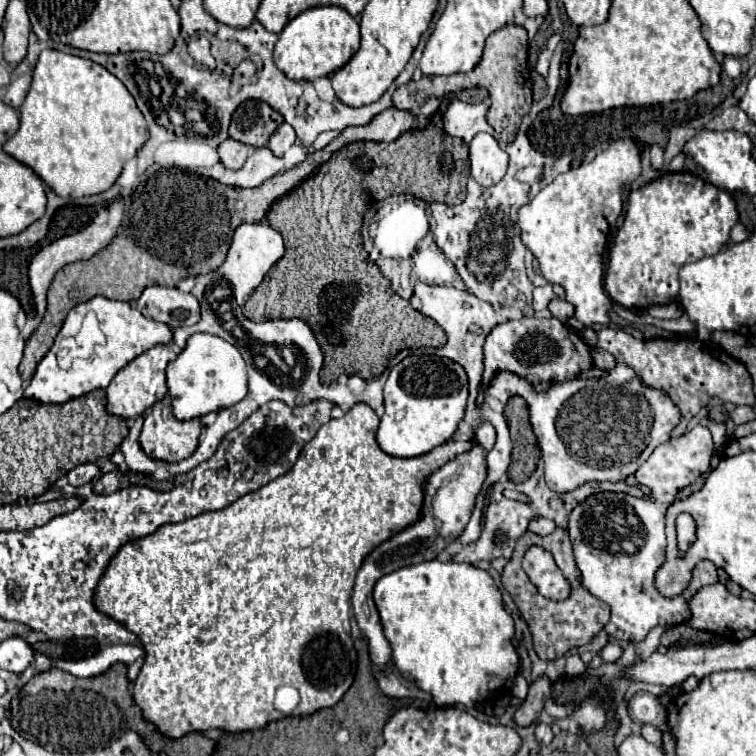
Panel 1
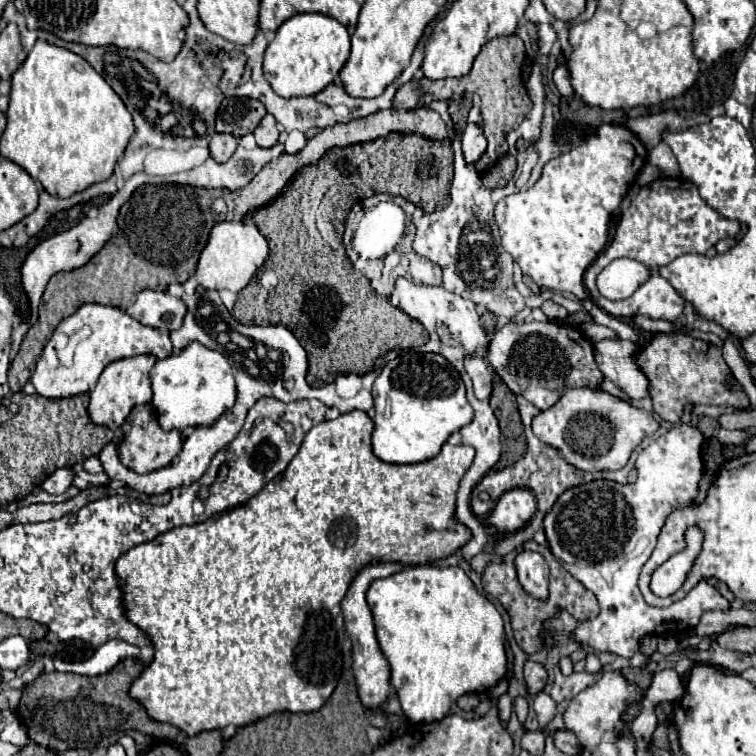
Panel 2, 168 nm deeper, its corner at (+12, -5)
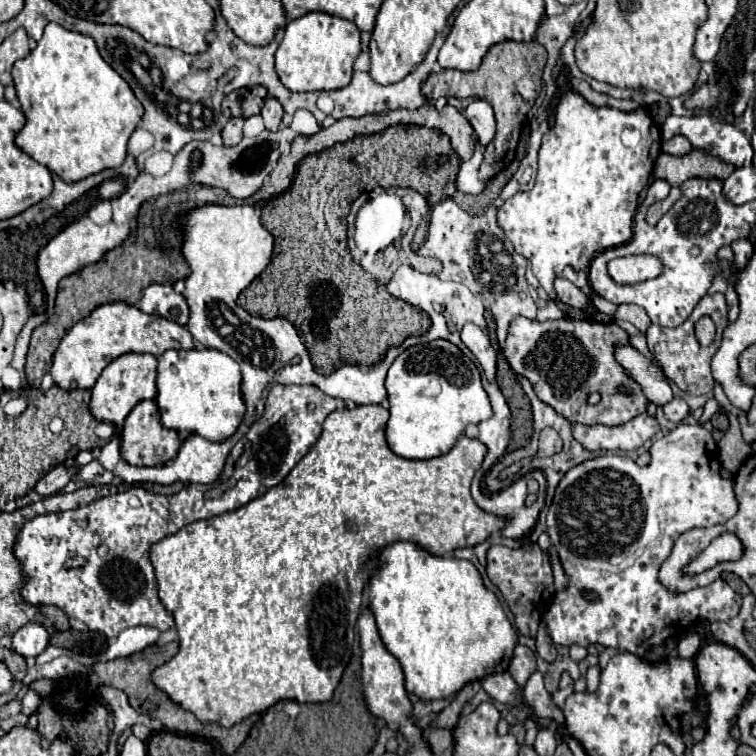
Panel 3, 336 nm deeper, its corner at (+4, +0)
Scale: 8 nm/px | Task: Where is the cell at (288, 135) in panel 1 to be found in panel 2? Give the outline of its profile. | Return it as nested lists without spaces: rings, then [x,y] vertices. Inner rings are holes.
[[[266,114],[264,120],[260,122],[260,126],[254,130],[254,136],[256,136],[256,144],[260,148],[272,148],[278,144],[278,124],[274,120],[274,116]]]

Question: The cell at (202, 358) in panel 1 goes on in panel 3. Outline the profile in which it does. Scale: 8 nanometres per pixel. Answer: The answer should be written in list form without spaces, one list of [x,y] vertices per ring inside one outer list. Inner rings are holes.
[[[168,349],[158,359],[156,405],[160,409],[160,423],[166,429],[194,433],[208,441],[220,443],[236,433],[246,413],[240,383],[242,383],[240,365],[222,351]]]

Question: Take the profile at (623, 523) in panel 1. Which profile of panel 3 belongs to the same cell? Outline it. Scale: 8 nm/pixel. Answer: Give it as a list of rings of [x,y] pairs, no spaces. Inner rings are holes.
[[[680,423],[674,431],[670,431],[668,435],[660,437],[658,441],[652,443],[650,447],[650,455],[652,455],[652,461],[646,465],[646,467],[638,467],[630,457],[626,455],[598,455],[594,459],[588,459],[584,463],[578,463],[576,467],[572,467],[572,471],[568,471],[564,475],[564,479],[558,483],[556,487],[556,493],[554,493],[554,499],[552,499],[552,505],[550,505],[550,511],[548,511],[548,535],[550,535],[550,541],[554,545],[554,549],[558,551],[560,555],[560,561],[562,561],[562,567],[564,567],[564,573],[566,573],[566,579],[568,579],[568,585],[564,587],[564,591],[560,591],[558,595],[554,595],[548,611],[546,611],[546,625],[548,625],[548,631],[550,631],[550,637],[556,645],[594,645],[594,643],[600,643],[604,647],[614,647],[614,649],[620,649],[620,651],[630,651],[638,657],[642,657],[652,645],[660,645],[666,641],[666,637],[672,637],[672,635],[680,635],[684,633],[698,617],[702,619],[708,619],[710,623],[712,621],[728,621],[732,619],[738,611],[740,611],[740,603],[742,603],[742,597],[724,581],[724,579],[718,579],[714,583],[710,583],[708,587],[704,589],[692,589],[688,593],[674,593],[670,589],[666,589],[660,581],[658,581],[658,571],[662,567],[662,563],[668,559],[670,551],[672,551],[672,543],[680,537],[680,533],[684,533],[686,529],[694,529],[694,527],[712,527],[712,525],[718,525],[722,521],[728,521],[732,515],[736,515],[738,511],[738,503],[736,503],[736,495],[734,495],[734,479],[730,477],[722,477],[720,475],[720,463],[718,459],[712,459],[708,455],[708,441],[714,441],[712,439],[712,433],[706,431],[702,425],[688,425],[688,423]],[[624,547],[630,547],[632,551],[642,551],[642,555],[638,555],[636,559],[632,557],[624,557],[622,551]],[[584,589],[586,591],[596,591],[598,599],[594,601],[588,601],[584,599]]]

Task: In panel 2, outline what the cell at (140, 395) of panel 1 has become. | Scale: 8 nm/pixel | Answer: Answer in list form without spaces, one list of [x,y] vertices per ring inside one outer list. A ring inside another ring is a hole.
[[[142,354],[142,356],[132,356],[132,358],[122,358],[104,368],[100,374],[100,380],[96,388],[90,392],[90,406],[88,414],[94,424],[106,426],[106,428],[118,428],[126,422],[130,410],[136,404],[146,404],[152,400],[152,388],[150,388],[150,370],[154,366],[156,358]]]

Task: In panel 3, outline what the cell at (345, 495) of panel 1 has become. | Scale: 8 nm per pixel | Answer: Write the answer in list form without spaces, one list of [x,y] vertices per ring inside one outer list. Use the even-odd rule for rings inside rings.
[[[358,405],[354,409],[342,409],[334,411],[326,417],[324,429],[316,445],[302,457],[302,461],[290,471],[290,475],[284,479],[284,483],[272,487],[266,495],[250,501],[248,505],[218,515],[210,521],[194,521],[186,527],[182,527],[178,533],[158,541],[150,549],[150,559],[158,577],[158,587],[160,587],[160,599],[166,605],[166,609],[174,615],[176,619],[176,629],[178,629],[178,641],[180,641],[180,651],[162,667],[158,667],[152,675],[154,683],[170,695],[172,701],[182,705],[184,709],[192,711],[202,723],[214,721],[220,723],[222,727],[232,727],[246,719],[252,713],[262,713],[276,705],[278,701],[292,699],[298,703],[322,703],[330,701],[332,693],[342,677],[342,671],[346,669],[350,661],[350,647],[354,641],[354,627],[360,615],[362,607],[362,591],[368,583],[368,569],[366,569],[366,559],[380,547],[390,545],[392,541],[414,541],[420,543],[424,549],[428,549],[434,555],[446,555],[454,549],[460,547],[474,547],[482,541],[486,541],[494,531],[502,531],[506,519],[500,519],[498,515],[488,515],[486,511],[480,511],[476,507],[472,495],[470,495],[470,483],[474,473],[480,469],[480,463],[484,461],[486,447],[478,439],[468,439],[466,435],[460,435],[458,443],[440,457],[426,459],[426,461],[410,461],[404,459],[396,453],[386,443],[384,429],[388,421],[388,409],[382,405]]]

